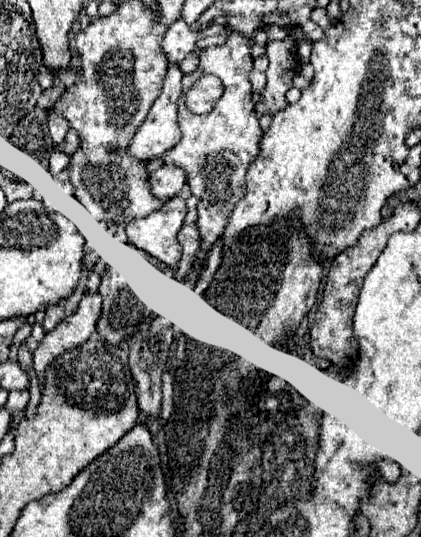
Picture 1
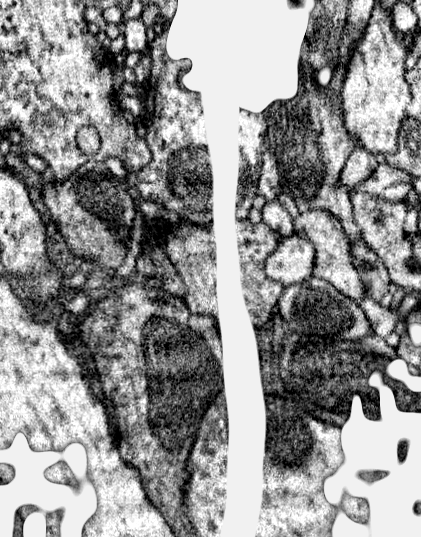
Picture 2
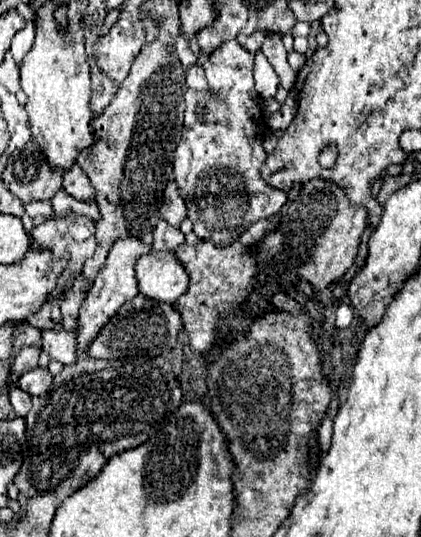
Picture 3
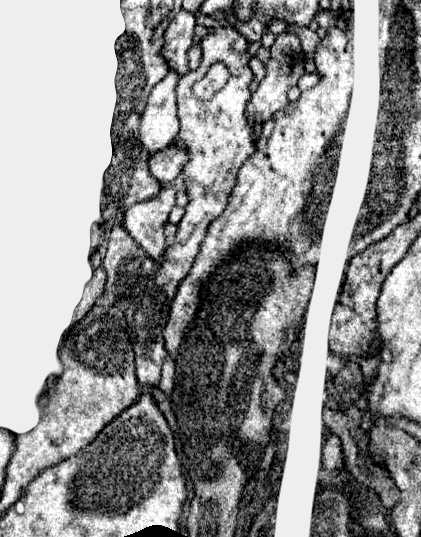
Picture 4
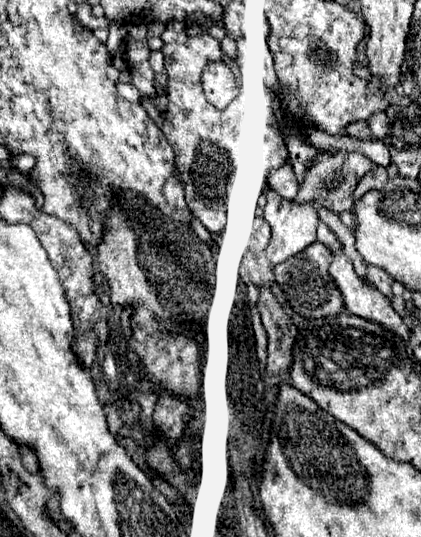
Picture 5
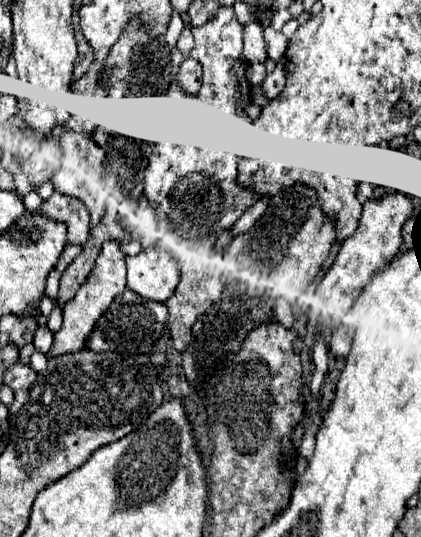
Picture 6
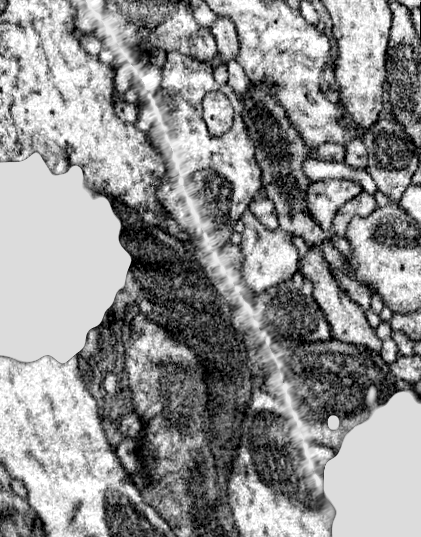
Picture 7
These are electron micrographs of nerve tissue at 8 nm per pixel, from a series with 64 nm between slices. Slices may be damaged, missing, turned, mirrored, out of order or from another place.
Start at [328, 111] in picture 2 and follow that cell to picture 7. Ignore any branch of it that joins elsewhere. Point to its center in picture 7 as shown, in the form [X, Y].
[279, 151]

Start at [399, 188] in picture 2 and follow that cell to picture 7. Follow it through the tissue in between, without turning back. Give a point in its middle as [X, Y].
[326, 196]

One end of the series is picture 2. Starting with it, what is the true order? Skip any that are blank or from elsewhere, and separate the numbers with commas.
2, 3, 6, 7, 5, 1, 4

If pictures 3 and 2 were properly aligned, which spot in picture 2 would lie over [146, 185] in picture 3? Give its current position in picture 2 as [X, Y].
[295, 165]

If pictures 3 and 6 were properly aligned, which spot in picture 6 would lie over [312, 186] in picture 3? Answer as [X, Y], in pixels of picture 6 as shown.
[291, 181]

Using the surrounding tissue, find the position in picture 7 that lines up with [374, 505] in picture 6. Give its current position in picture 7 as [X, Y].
[53, 491]

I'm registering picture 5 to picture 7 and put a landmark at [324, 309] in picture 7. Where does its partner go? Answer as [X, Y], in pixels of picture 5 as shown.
[342, 284]

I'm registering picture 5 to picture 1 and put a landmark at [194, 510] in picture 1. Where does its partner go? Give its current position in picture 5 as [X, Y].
[244, 480]

